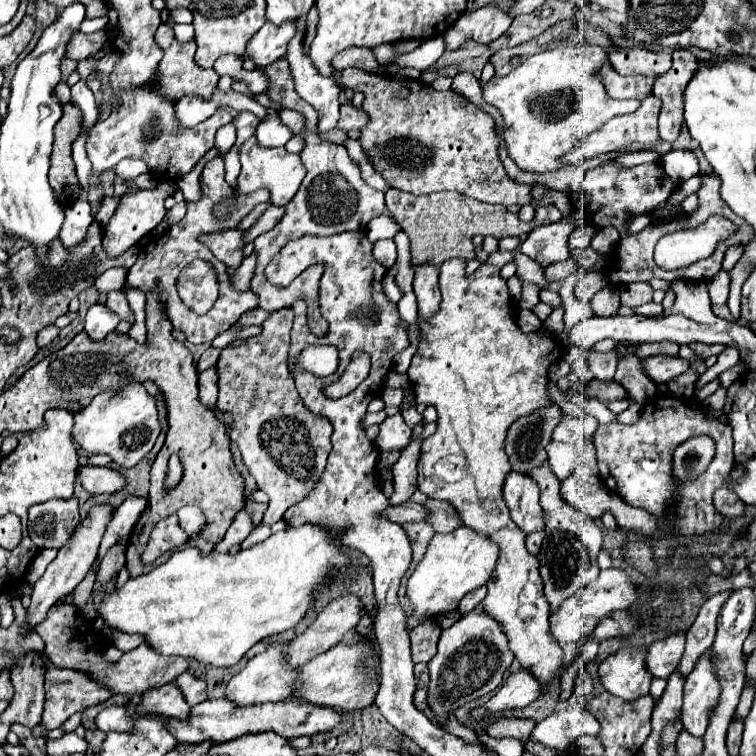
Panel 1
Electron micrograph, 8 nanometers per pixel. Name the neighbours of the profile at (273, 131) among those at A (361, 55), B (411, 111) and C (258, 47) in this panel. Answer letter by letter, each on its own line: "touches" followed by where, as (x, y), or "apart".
A: apart
B: apart
C: apart

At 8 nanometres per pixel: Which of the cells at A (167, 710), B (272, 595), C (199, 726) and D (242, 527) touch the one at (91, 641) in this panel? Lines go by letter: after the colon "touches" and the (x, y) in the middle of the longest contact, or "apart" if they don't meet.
A: touches (156, 688)
B: touches (168, 655)
C: apart
D: apart

